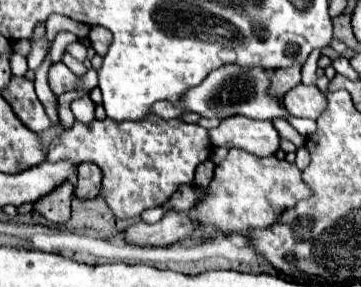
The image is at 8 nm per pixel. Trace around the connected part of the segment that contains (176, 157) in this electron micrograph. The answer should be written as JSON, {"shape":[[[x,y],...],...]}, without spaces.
{"shape":[[[147,114],[143,120],[133,120],[133,122],[131,120],[113,122],[111,118],[105,118],[105,120],[93,120],[91,124],[81,124],[75,120],[71,128],[63,130],[63,134],[51,142],[47,160],[57,162],[59,158],[71,158],[71,162],[75,164],[95,162],[103,174],[100,195],[105,198],[105,202],[109,204],[109,208],[117,218],[133,218],[147,208],[163,206],[181,184],[191,184],[197,164],[205,162],[209,154],[211,154],[209,134],[199,124],[185,124],[179,118],[163,120],[155,114]]]}

